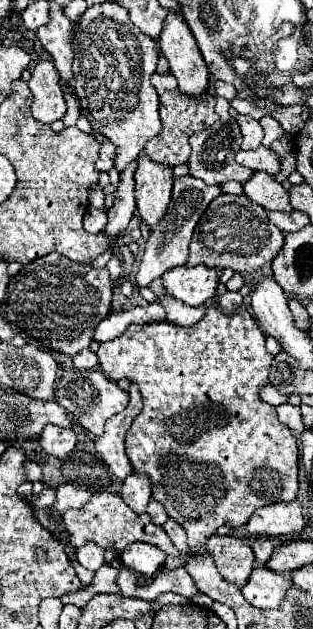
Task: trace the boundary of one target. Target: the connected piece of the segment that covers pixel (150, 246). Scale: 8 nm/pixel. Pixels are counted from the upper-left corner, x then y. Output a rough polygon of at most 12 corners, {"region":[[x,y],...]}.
{"region":[[175,178],[135,278],[149,286],[187,262],[193,230],[221,186]]}

